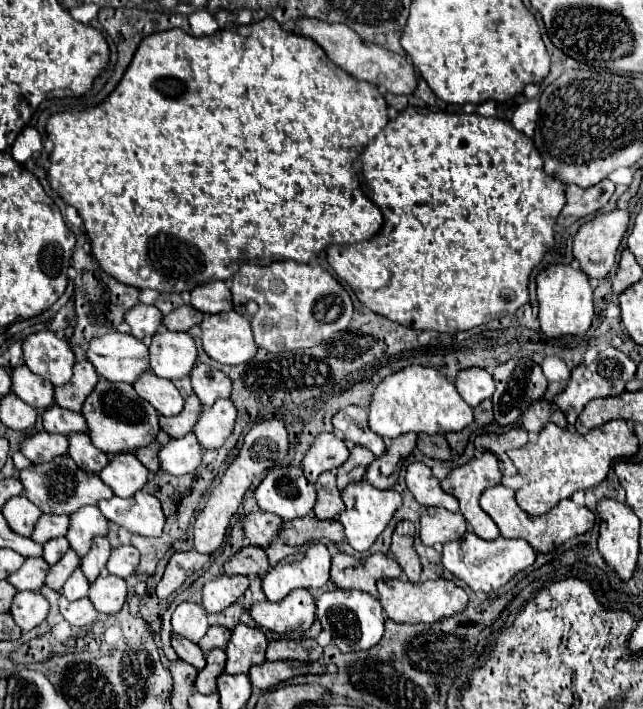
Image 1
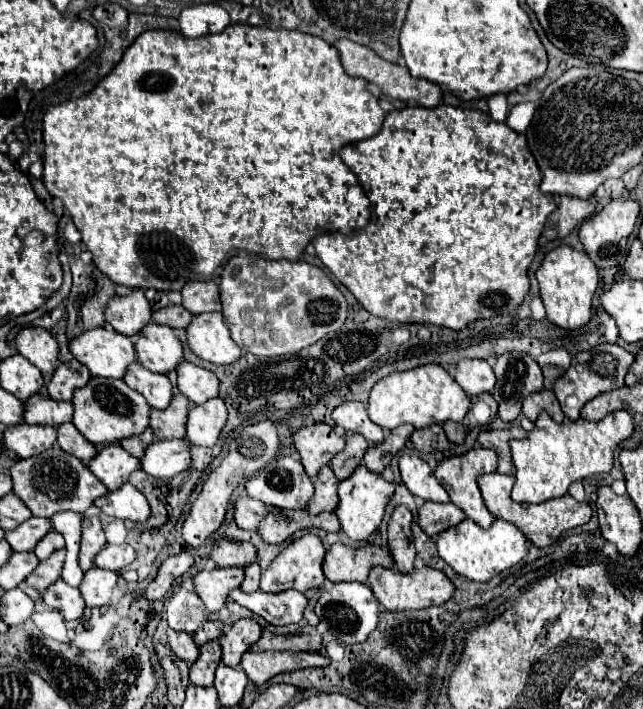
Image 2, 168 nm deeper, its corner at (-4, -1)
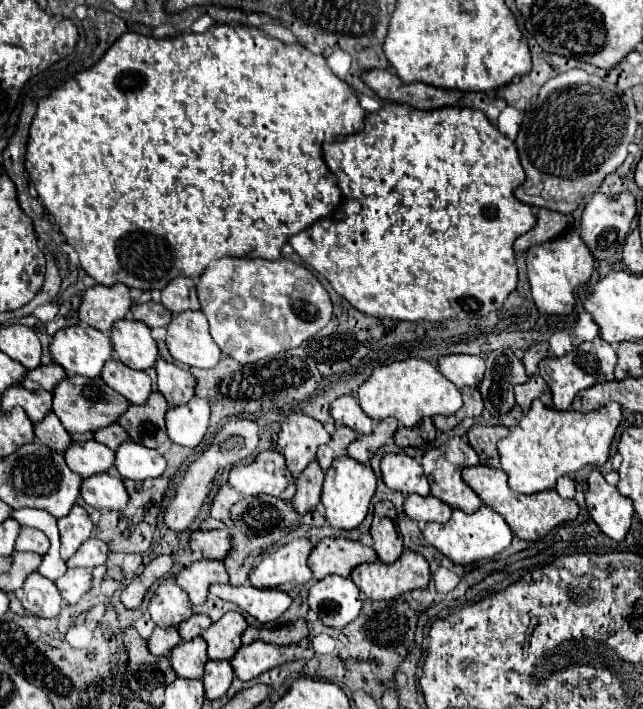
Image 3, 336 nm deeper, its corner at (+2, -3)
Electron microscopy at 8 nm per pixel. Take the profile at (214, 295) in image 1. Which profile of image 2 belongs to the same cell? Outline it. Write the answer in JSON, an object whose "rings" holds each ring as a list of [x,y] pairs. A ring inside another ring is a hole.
{"rings":[[[190,281],[180,291],[182,307],[188,309],[192,315],[206,313],[206,311],[220,311],[218,299],[218,285],[214,281]]]}

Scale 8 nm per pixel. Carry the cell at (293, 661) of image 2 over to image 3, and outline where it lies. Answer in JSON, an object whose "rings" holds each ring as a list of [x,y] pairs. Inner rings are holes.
{"rings":[[[252,643],[252,645],[242,645],[236,655],[232,657],[232,667],[238,679],[242,681],[252,681],[260,673],[270,671],[282,663],[290,663],[294,659],[310,659],[314,657],[312,649],[302,649],[300,645],[270,645],[270,643]]]}

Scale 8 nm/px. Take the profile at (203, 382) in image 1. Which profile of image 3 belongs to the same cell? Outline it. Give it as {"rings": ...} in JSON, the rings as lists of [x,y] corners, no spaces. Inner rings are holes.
{"rings":[[[164,359],[156,361],[158,389],[170,405],[186,405],[196,395],[196,379],[190,371],[180,369]]]}

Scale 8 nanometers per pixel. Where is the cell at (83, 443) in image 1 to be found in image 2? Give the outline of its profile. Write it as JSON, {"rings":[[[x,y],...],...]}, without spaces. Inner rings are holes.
{"rings":[[[62,423],[62,427],[56,427],[56,431],[58,431],[58,439],[56,439],[58,445],[66,453],[78,457],[82,463],[90,461],[96,455],[96,447],[86,437],[82,437],[72,423]]]}

